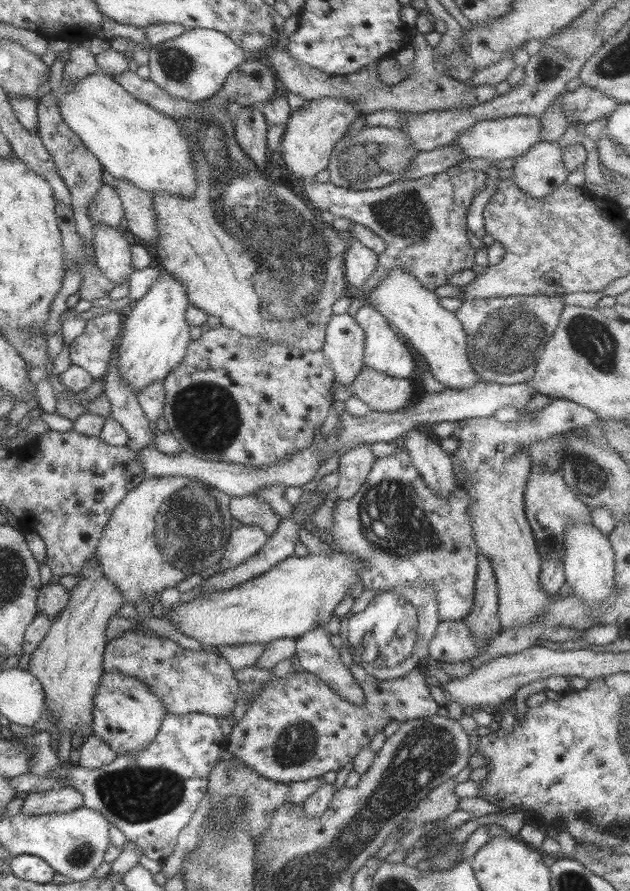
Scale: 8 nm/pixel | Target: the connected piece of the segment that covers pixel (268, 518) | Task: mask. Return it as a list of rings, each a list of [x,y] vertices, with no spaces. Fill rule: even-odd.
[[[256,496],[232,497],[229,502],[231,515],[243,525],[256,525],[266,530],[266,536],[270,537],[279,527],[281,517],[264,500]]]

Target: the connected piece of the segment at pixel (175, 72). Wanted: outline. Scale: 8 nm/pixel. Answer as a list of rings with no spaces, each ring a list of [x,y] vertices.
[[[205,28],[185,30],[180,36],[153,46],[148,50],[148,54],[149,80],[154,82],[158,88],[168,92],[168,94],[180,100],[194,103],[209,99],[215,94],[221,94],[221,86],[224,84],[224,80],[228,78],[228,74],[232,70],[240,68],[240,64],[250,60],[250,57],[239,46],[236,46],[236,43],[231,38],[228,38],[228,35],[222,34],[217,30]]]

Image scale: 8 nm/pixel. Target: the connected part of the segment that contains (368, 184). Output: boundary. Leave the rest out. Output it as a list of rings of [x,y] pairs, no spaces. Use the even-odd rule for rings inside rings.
[[[383,126],[364,127],[355,136],[345,134],[334,145],[328,170],[330,182],[350,190],[370,190],[384,188],[398,178],[419,152],[413,148],[411,140],[398,129]]]

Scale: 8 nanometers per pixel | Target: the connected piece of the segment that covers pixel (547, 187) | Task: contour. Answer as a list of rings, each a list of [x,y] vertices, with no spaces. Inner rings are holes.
[[[538,141],[532,148],[529,148],[524,154],[517,156],[516,165],[513,172],[514,182],[530,196],[534,198],[542,198],[554,190],[562,188],[566,184],[569,172],[562,161],[563,148],[556,143]]]

